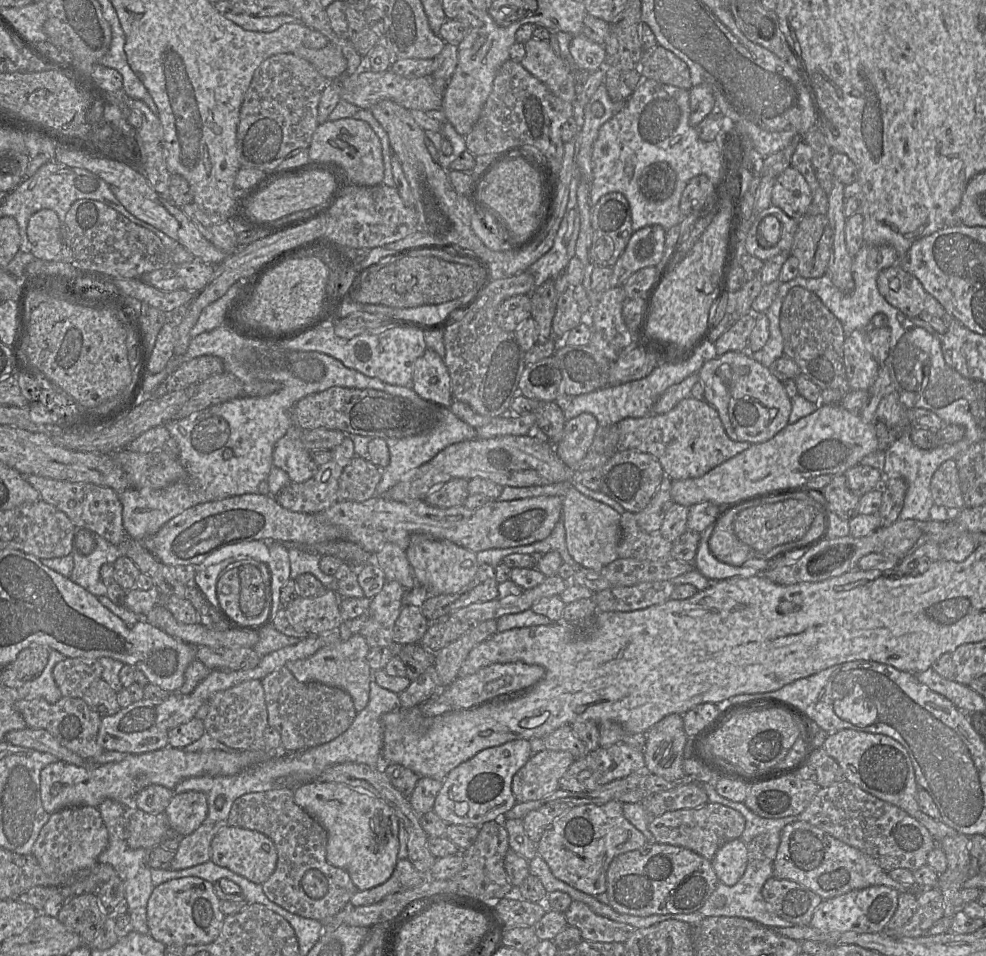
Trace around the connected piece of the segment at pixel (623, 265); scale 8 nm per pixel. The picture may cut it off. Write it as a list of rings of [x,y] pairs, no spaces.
[[[657,224],[634,231],[613,266],[609,287],[623,286],[641,268],[657,267],[665,256],[666,232],[666,229]]]

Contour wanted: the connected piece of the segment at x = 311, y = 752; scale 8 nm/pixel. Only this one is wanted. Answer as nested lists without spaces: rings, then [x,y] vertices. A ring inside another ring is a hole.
[[[371,677],[369,701],[366,707],[357,712],[351,725],[333,740],[302,751],[280,751],[278,755],[268,761],[251,766],[238,774],[229,776],[196,776],[179,782],[173,789],[174,793],[199,791],[207,797],[208,813],[205,823],[225,821],[230,813],[235,799],[251,792],[261,792],[271,789],[295,789],[300,785],[312,782],[326,768],[340,763],[353,762],[366,764],[374,768],[382,768],[384,762],[381,758],[383,745],[382,716],[399,708],[399,694],[380,687]],[[218,795],[225,796],[225,803],[221,809],[216,808],[215,799]]]

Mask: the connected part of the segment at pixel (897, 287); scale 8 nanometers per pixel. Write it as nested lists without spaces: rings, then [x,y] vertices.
[[[899,265],[882,270],[877,278],[877,286],[881,295],[891,305],[911,318],[919,318],[922,311],[928,311],[931,314],[937,315],[948,323],[954,318],[935,297],[923,288],[921,282],[914,275],[905,271]]]

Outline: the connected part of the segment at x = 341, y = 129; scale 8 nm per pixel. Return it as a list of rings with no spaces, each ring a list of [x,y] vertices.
[[[343,118],[319,124],[312,135],[308,156],[314,162],[334,167],[346,186],[375,186],[381,184],[384,177],[381,142],[370,125],[362,120]]]

